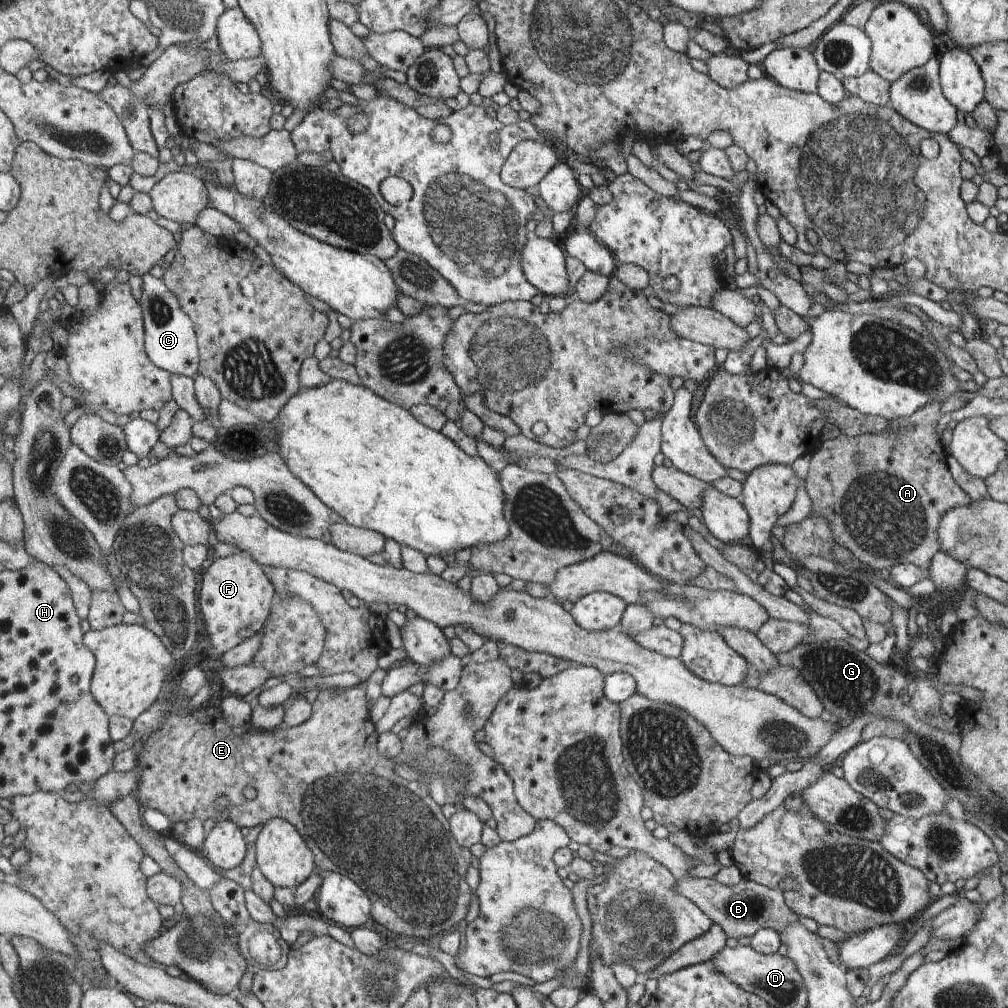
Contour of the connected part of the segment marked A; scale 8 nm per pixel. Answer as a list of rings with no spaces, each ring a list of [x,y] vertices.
[[[932,401],[904,418],[900,434],[891,435],[884,431],[849,437],[841,433],[837,438],[822,442],[810,455],[809,469],[804,478],[806,492],[813,502],[812,515],[826,517],[833,532],[831,538],[848,548],[856,560],[866,564],[873,572],[887,572],[893,565],[899,564],[915,564],[928,571],[931,560],[941,548],[936,532],[940,516],[948,508],[971,502],[966,492],[952,479],[947,465],[948,454],[936,434],[943,403]]]

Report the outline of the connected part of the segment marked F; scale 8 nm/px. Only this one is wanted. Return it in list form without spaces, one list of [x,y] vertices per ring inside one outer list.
[[[236,553],[215,559],[208,569],[202,571],[200,578],[202,586],[199,590],[198,604],[212,646],[210,648],[212,654],[205,655],[205,658],[207,664],[214,665],[217,659],[232,647],[260,634],[270,614],[274,586],[253,558],[246,558]]]

